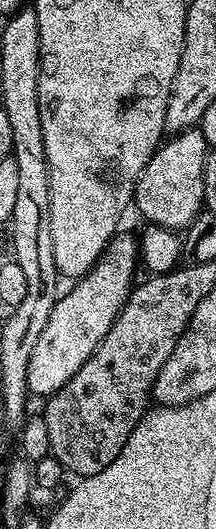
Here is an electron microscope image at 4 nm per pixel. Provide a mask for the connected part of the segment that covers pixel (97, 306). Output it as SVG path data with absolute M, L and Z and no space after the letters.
M124 232L114 234L101 259L83 277L76 279L70 285L73 287L58 297L55 308L51 308L51 316L39 335L35 352L31 352L31 360L27 360L30 395L48 396L59 392L59 388L87 364L133 291L136 270L139 270L138 239Z

